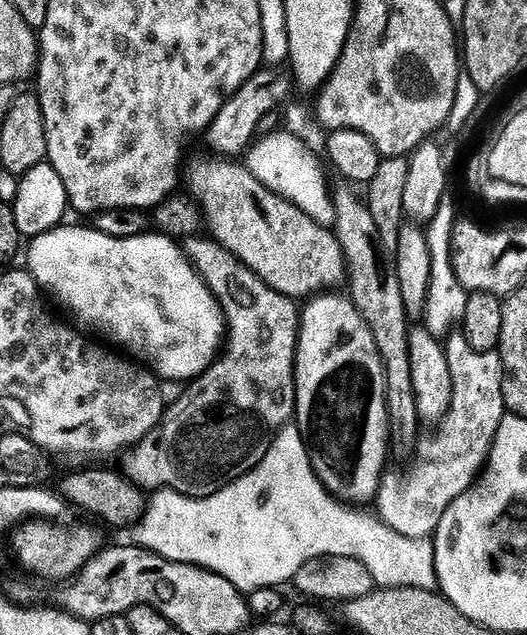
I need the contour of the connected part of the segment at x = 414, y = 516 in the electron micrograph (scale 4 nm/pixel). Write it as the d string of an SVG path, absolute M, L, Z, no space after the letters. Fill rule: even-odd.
M463 334L455 335L448 335L445 340L447 361L453 378L453 398L449 410L428 436L420 438L419 445L415 448L415 461L411 464L411 473L403 477L388 471L380 480L373 501L374 511L383 524L407 540L426 540L434 537L441 518L445 518L445 510L449 510L449 506L453 506L453 502L457 502L457 498L461 498L461 494L465 494L465 490L469 490L479 479L491 453L497 426L501 426L505 415L505 373L498 351L478 353L477 350L473 350Z

